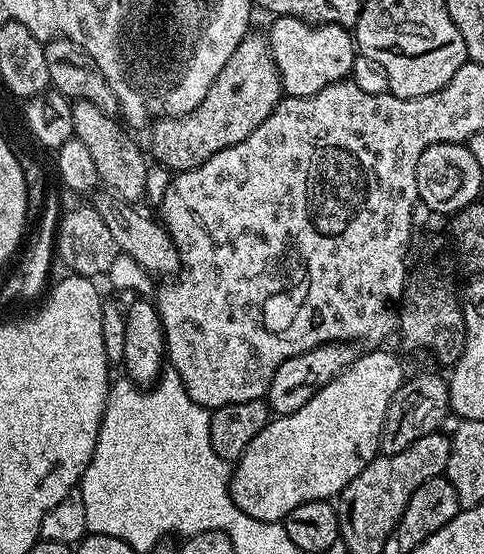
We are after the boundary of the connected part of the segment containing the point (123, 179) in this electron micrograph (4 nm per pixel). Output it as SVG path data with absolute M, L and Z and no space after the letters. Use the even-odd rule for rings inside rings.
M76 100L73 103L71 121L75 138L87 145L91 157L95 160L95 169L99 173L101 183L114 195L136 204L145 199L145 186L147 185L147 169L151 166L146 152L128 135L121 131L122 124L113 120L114 116L108 111L99 109L91 101ZM121 126L121 127L120 127ZM145 155L146 159L145 160Z

